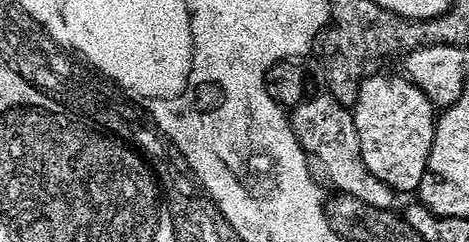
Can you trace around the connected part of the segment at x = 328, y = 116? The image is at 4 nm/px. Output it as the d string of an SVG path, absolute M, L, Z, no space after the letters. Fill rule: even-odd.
M307 96L300 104L293 106L288 113L290 126L302 148L311 158L314 157L326 168L334 189L362 199L372 207L386 211L396 198L395 190L389 189L383 181L376 179L360 155L360 135L356 135L353 112L332 96Z

